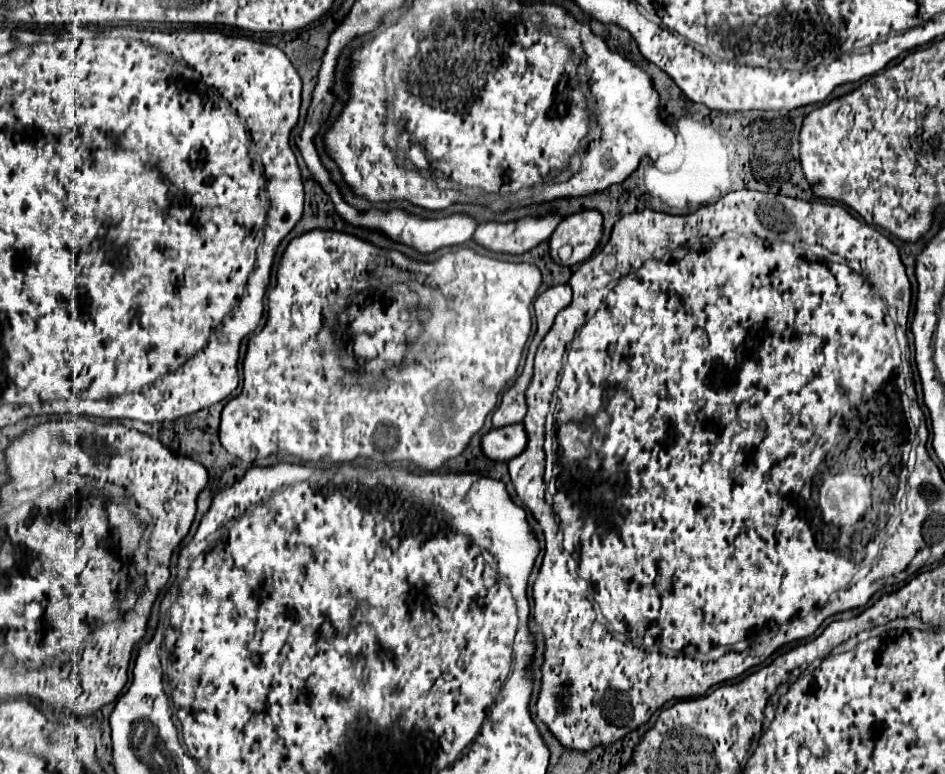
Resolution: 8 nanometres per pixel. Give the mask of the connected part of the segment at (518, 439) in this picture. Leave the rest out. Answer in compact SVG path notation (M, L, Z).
M522 423L492 429L482 439L482 449L492 461L510 461L516 455L522 453L522 449L528 445L528 435L524 431Z

